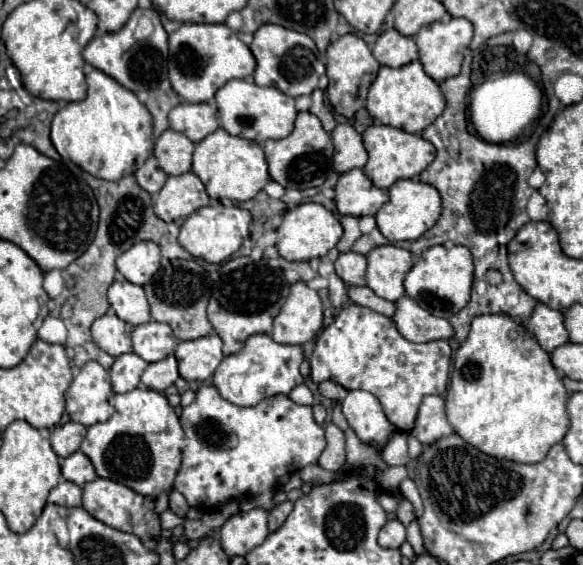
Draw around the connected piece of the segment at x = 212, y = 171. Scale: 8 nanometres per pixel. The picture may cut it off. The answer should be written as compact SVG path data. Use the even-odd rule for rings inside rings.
M218 128L216 132L212 132L202 142L196 144L192 172L204 182L208 196L218 200L224 200L224 198L236 200L236 202L250 200L270 182L268 166L260 144L246 138L230 136L224 128Z

